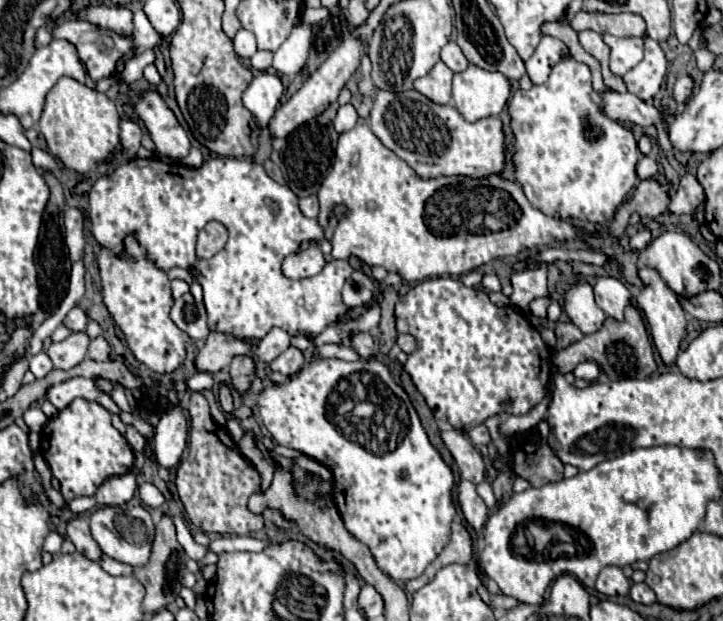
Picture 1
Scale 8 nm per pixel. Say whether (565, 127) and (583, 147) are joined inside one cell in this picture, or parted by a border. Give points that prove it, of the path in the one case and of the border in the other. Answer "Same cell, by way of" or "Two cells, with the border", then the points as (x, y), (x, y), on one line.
Same cell, by way of (573, 136)

